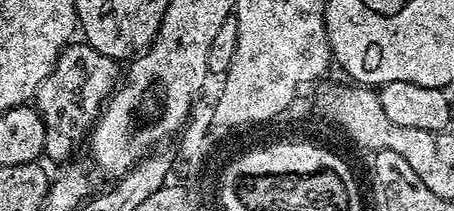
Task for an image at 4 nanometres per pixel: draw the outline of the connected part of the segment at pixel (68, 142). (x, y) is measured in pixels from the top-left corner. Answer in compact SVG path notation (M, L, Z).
M84 42L66 44L65 49L58 54L51 74L43 78L35 97L36 110L43 118L44 155L60 162L68 161L72 157L69 155L73 152L73 144L86 139L89 129L105 107L105 101L118 83L118 61L99 54L99 50Z

